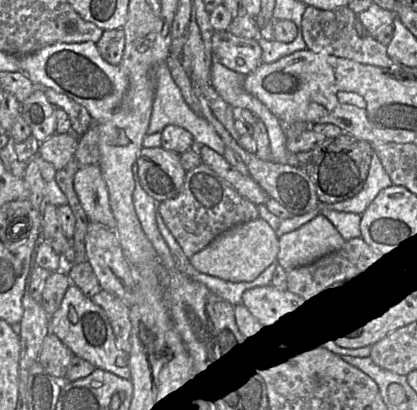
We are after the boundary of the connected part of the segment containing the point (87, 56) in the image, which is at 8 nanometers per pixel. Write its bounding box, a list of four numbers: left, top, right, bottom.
[19,42,129,122]

